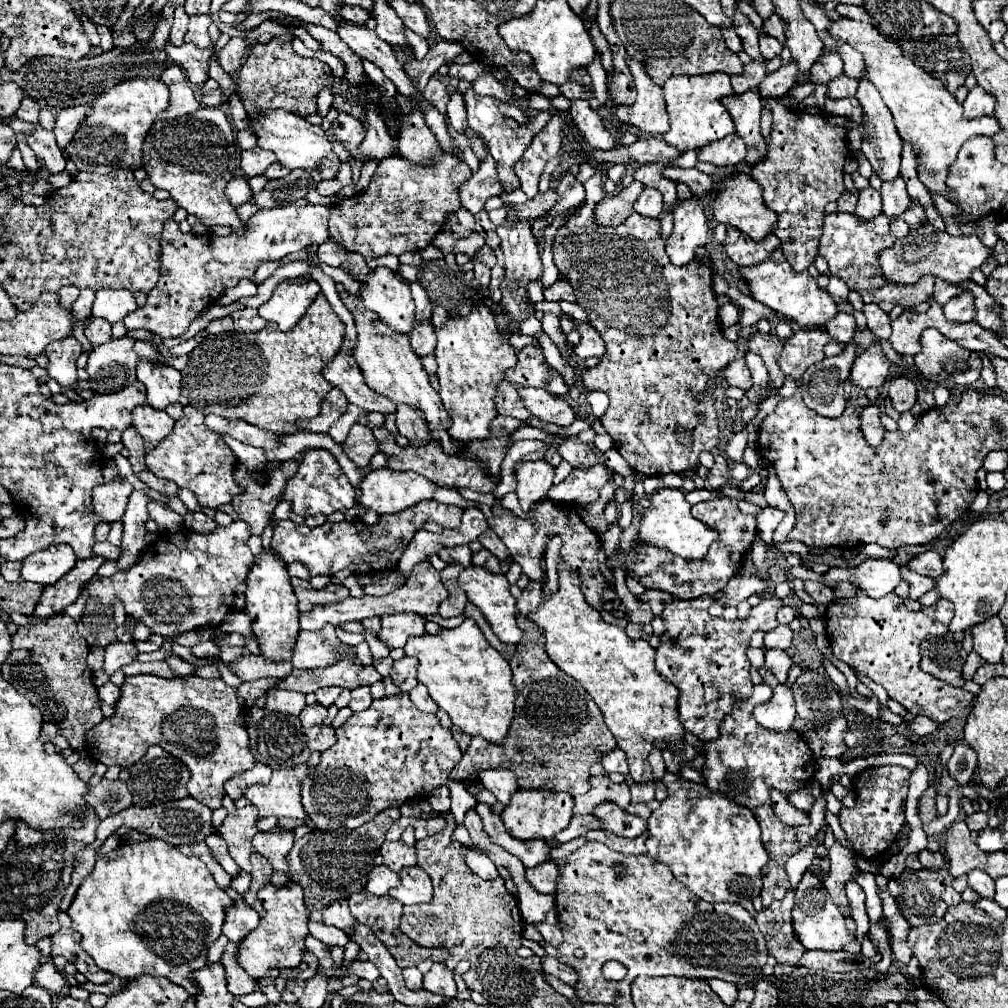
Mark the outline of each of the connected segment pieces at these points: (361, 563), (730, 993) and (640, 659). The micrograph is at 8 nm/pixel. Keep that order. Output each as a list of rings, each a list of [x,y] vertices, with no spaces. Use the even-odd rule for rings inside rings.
[[[425,500],[421,504],[415,504],[413,508],[407,508],[405,512],[381,516],[379,524],[375,526],[365,524],[361,520],[355,522],[343,520],[339,524],[325,522],[323,526],[309,528],[307,524],[295,524],[291,520],[279,520],[279,522],[271,520],[273,526],[271,550],[287,564],[295,560],[303,562],[313,576],[317,574],[333,576],[343,568],[351,568],[353,572],[359,574],[373,574],[387,568],[395,568],[403,550],[413,540],[415,532],[423,528],[425,522],[437,522],[443,528],[457,528],[461,516],[463,516],[463,508],[459,506],[447,506],[447,504],[439,504],[437,500]]]
[[[707,980],[709,986],[719,994],[719,998],[727,1004],[727,1006],[733,1006],[735,1000],[737,1000],[737,984],[731,984],[731,982],[725,982],[725,980]]]
[[[559,562],[557,572],[557,592],[541,598],[539,608],[529,612],[527,618],[543,630],[549,658],[591,694],[593,702],[603,712],[605,724],[615,736],[617,746],[627,756],[629,776],[643,784],[651,780],[647,756],[655,748],[653,740],[661,738],[677,748],[685,744],[685,728],[677,716],[679,692],[655,670],[655,650],[647,640],[631,640],[623,628],[607,624],[601,614],[585,602],[581,580],[573,578],[573,570],[565,562]]]

